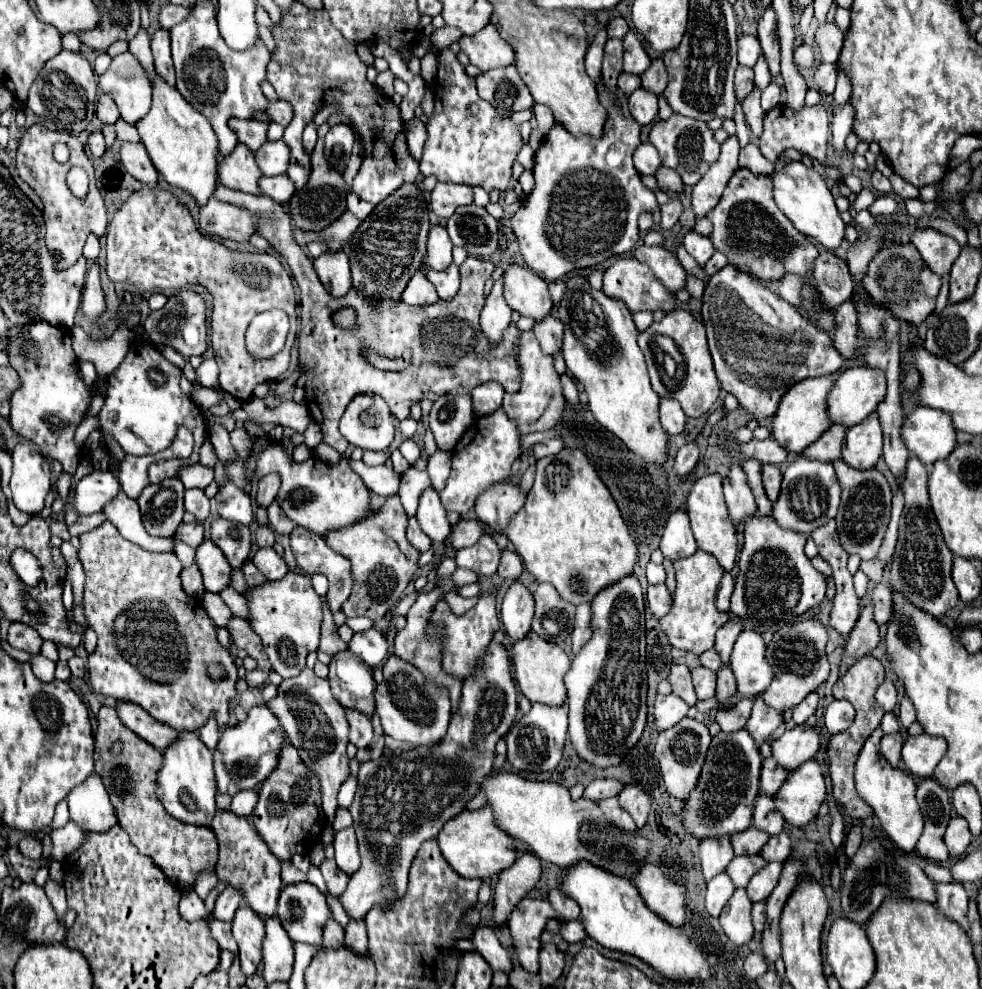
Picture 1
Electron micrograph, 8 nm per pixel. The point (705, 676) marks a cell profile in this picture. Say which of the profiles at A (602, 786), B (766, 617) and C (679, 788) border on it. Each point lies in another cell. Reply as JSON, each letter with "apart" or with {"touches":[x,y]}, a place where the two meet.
{"A":"apart","B":"apart","C":"apart"}

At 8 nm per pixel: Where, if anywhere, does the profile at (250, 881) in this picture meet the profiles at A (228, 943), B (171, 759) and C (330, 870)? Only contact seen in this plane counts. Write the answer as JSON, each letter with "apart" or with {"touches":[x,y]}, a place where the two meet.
{"A":"apart","B":{"touches":[213,817]},"C":"apart"}

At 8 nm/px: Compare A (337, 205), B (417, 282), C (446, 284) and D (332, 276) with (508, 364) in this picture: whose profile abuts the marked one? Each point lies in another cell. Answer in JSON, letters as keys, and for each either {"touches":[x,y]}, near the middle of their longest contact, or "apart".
{"A":{"touches":[289,216]},"B":{"touches":[417,305]},"C":{"touches":[458,287]},"D":{"touches":[324,285]}}

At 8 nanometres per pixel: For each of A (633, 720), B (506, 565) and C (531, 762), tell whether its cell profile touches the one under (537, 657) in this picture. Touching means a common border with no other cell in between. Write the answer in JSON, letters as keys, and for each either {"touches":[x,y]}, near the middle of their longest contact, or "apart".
{"A":{"touches":[564,681]},"B":"apart","C":{"touches":[547,704]}}

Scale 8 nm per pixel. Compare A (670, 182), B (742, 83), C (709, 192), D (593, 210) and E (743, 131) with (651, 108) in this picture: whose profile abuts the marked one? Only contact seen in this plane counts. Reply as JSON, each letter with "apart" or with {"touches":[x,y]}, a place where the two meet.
{"A":"apart","B":"apart","C":"apart","D":{"touches":[631,112]},"E":"apart"}

